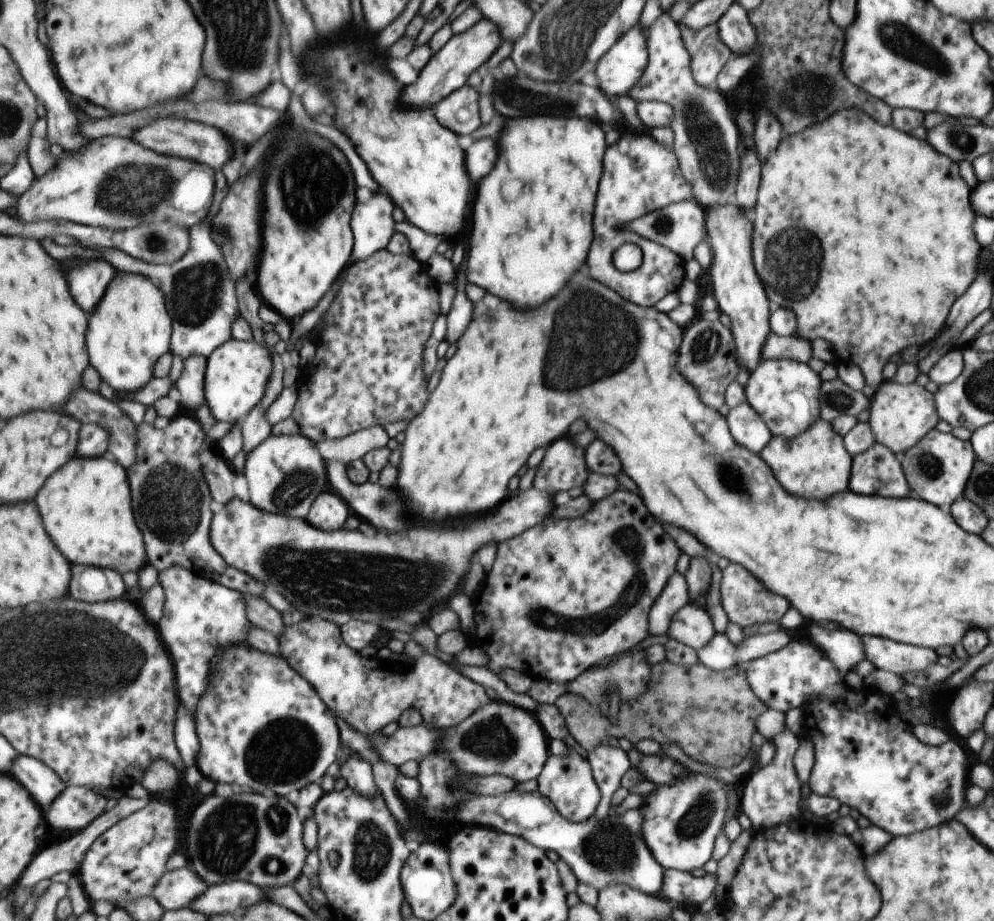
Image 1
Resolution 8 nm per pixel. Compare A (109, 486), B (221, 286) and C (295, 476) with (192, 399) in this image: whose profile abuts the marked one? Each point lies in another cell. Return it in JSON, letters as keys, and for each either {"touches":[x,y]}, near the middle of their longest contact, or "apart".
{"A":"apart","B":{"touches":[195,354]},"C":"apart"}

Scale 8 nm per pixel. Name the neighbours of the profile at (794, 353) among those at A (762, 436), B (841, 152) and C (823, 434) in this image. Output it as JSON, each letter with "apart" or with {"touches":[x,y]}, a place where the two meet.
{"A":"apart","B":{"touches":[802,337]},"C":"apart"}

